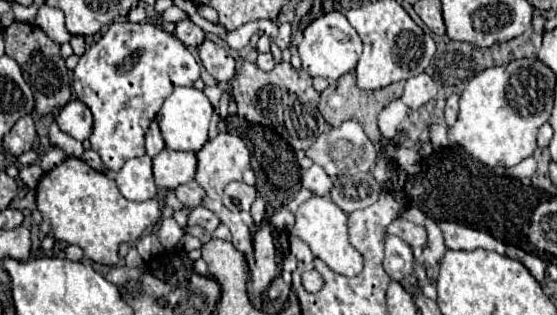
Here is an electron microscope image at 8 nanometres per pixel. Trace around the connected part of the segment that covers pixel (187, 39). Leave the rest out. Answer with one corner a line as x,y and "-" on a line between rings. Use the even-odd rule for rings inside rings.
189,19
175,23
175,35
177,35
187,47
199,47
199,45
205,41
205,33
203,33
195,23
191,23

